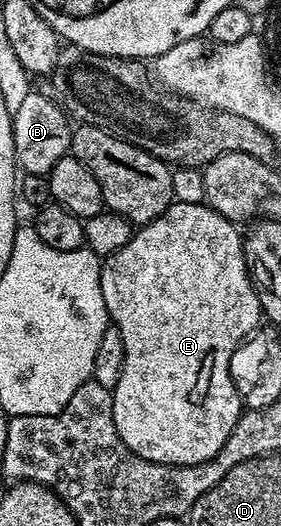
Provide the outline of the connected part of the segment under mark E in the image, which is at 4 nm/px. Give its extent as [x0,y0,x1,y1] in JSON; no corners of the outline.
[101,202,263,467]

